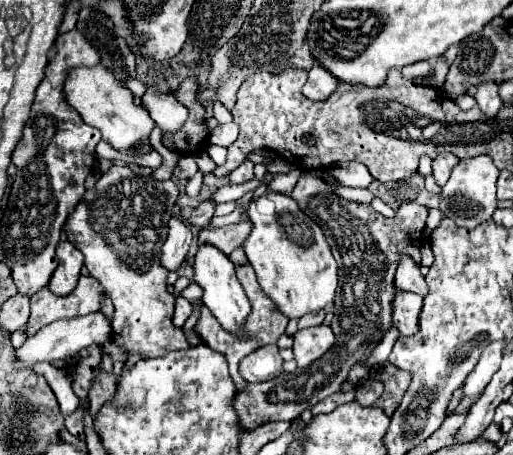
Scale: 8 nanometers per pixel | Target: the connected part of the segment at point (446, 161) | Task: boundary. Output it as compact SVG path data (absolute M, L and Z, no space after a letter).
M443 153L443 155L437 155L433 159L433 177L437 181L439 187L443 187L451 175L451 169L459 163L459 159L451 153Z

